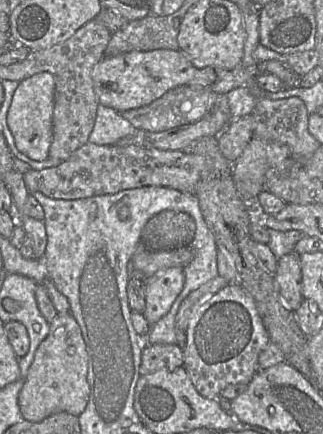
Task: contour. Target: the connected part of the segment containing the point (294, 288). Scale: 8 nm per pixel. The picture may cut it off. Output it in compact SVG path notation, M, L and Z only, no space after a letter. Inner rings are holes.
M290 252L277 259L275 280L285 306L295 312L304 300L302 294L302 273L299 257Z

